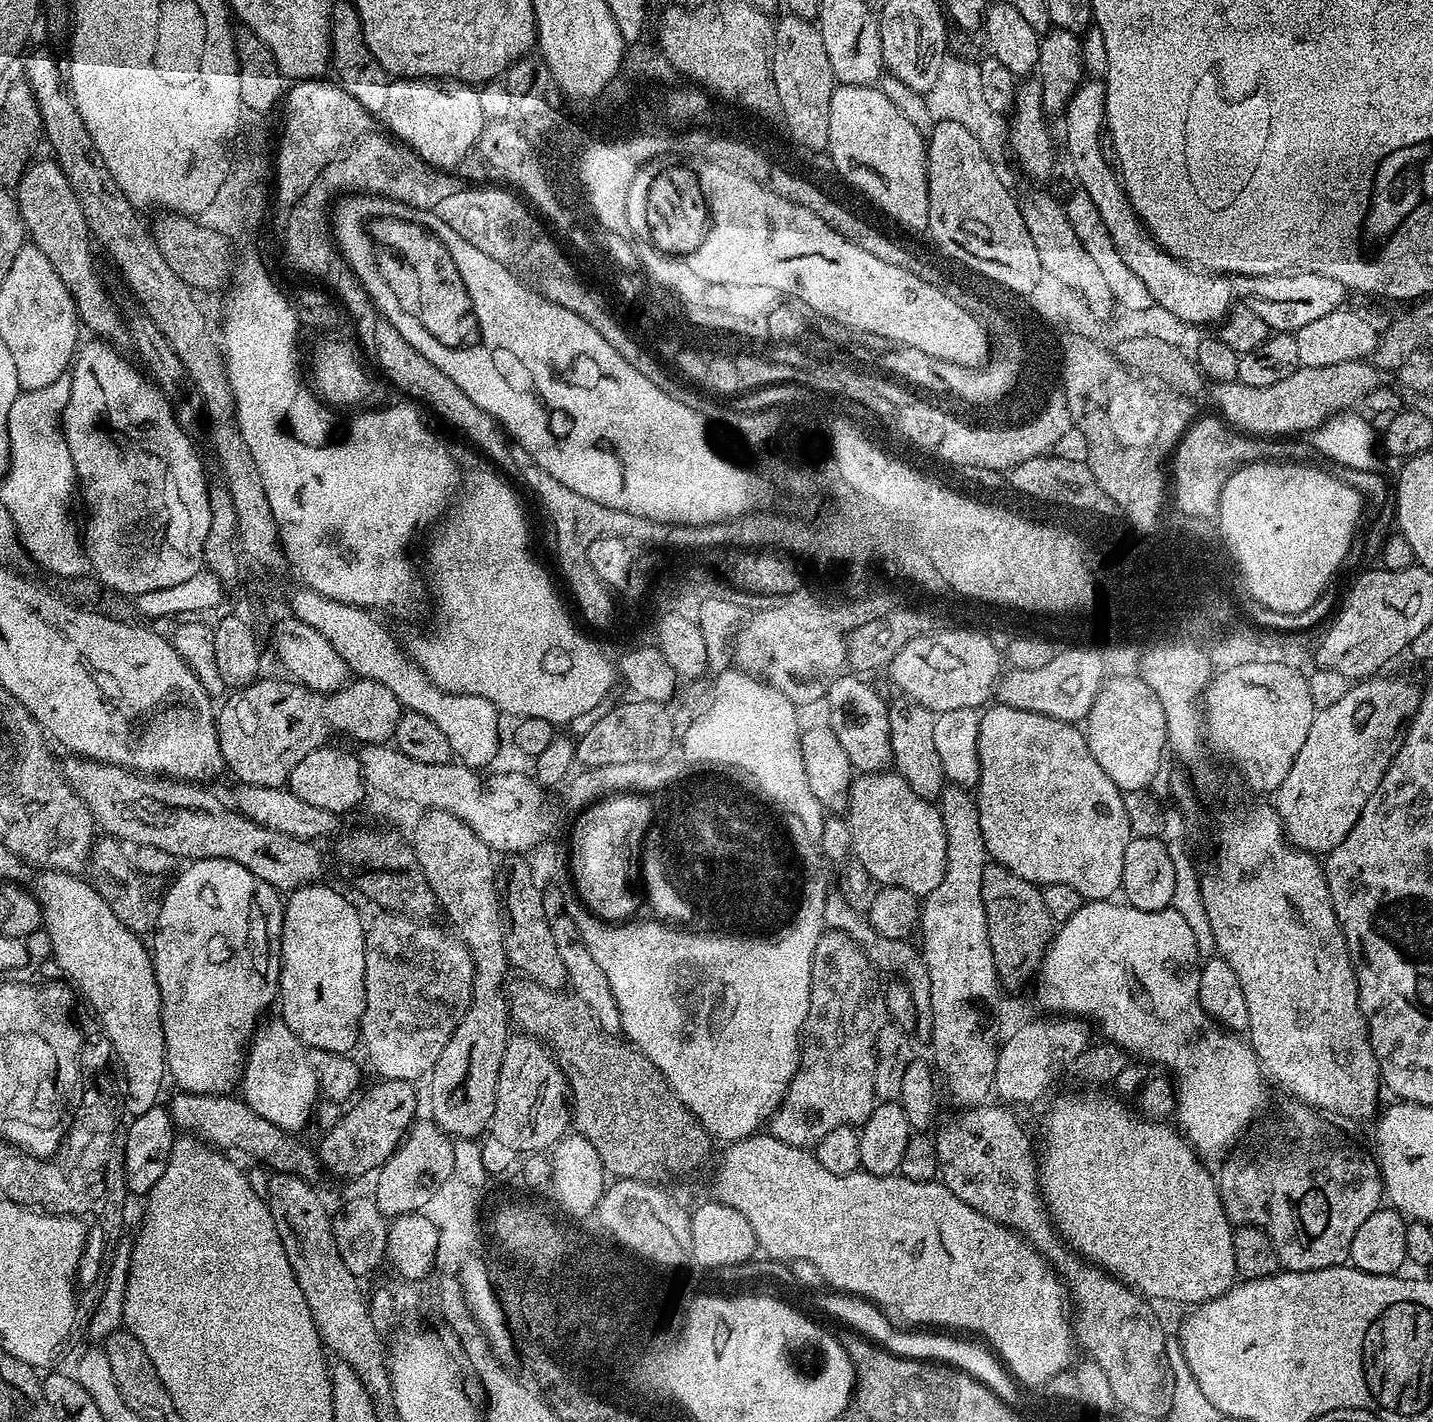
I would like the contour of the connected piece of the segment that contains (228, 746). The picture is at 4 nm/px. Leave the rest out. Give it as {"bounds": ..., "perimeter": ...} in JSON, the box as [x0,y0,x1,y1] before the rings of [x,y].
{"bounds":[215,678,328,788],"perimeter":[[[257,678],[243,690],[229,695],[232,697],[221,708],[219,705],[215,713],[216,737],[220,743],[224,767],[237,776],[240,784],[271,788],[287,785],[288,775],[294,770],[294,766],[298,766],[298,762],[302,762],[302,758],[306,758],[306,754],[317,747],[318,742],[323,741],[320,739],[324,736],[324,711],[328,708],[324,700],[327,699],[300,682],[288,680]]]}

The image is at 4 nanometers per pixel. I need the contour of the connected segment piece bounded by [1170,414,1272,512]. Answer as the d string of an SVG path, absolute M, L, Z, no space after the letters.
M1216 414L1201 415L1188 425L1170 461L1170 480L1172 484L1180 480L1180 508L1184 508L1184 512L1200 512L1200 508L1208 508L1208 504L1212 504L1212 496L1219 494L1216 488L1224 491L1220 486L1220 472L1228 468L1228 460L1240 460L1240 456L1248 456L1248 452L1254 452L1258 462L1271 457L1268 456L1272 452L1268 445L1271 443L1254 438L1252 443L1244 444L1247 438Z

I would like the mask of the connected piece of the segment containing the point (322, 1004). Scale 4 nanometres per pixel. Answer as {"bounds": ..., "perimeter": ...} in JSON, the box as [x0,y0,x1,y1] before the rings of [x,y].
{"bounds":[278,883,366,1053],"perimeter":[[[319,883],[301,884],[293,887],[287,893],[288,901],[284,904],[284,921],[280,924],[280,956],[278,955],[278,1004],[280,1000],[280,1012],[283,1022],[290,1026],[290,1030],[300,1040],[301,1044],[309,1049],[317,1048],[327,1052],[351,1053],[352,1047],[361,1043],[360,1023],[364,1013],[364,975],[366,974],[366,950],[364,949],[365,921],[360,912],[355,908],[357,905],[343,891],[335,887],[328,887]]]}

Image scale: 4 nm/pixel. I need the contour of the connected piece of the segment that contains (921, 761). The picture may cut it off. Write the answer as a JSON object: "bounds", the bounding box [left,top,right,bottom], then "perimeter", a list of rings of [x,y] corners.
{"bounds":[888,694,946,801],"perimeter":[[[903,694],[897,697],[896,701],[888,704],[892,764],[916,794],[924,800],[935,801],[946,787],[946,777],[942,760],[938,758],[938,750],[934,747],[933,713],[923,703],[916,703]]]}

